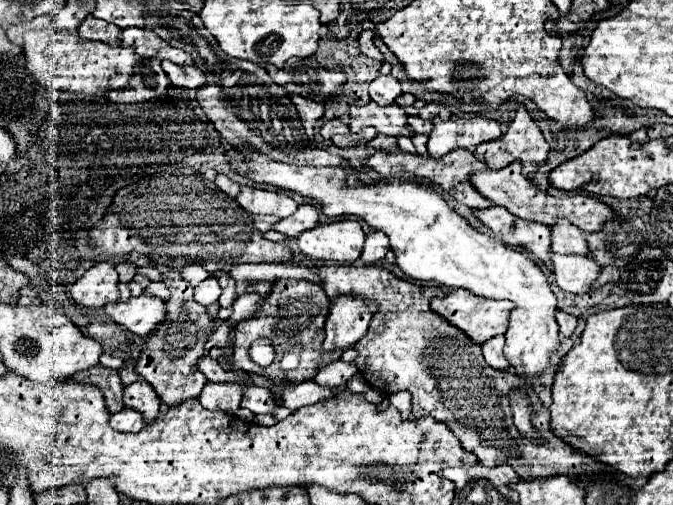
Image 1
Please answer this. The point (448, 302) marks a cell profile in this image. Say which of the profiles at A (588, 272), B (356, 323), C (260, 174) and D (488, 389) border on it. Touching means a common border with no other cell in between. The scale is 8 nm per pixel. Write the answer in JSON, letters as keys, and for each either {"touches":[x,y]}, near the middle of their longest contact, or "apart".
{"A":"apart","B":"apart","C":{"touches":[489,299]},"D":{"touches":[452,323]}}

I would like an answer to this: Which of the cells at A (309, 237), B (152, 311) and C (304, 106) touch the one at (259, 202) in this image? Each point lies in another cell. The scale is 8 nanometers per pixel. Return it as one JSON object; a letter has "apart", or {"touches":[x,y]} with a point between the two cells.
{"A":"apart","B":"apart","C":"apart"}

